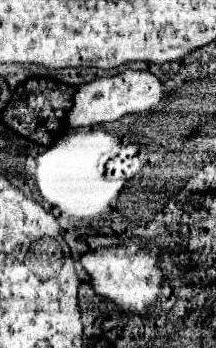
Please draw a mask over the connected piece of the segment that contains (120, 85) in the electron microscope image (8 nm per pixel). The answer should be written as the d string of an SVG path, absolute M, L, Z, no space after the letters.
M126 70L110 78L98 78L78 86L74 96L74 106L66 112L66 124L70 128L78 126L96 126L114 122L126 114L138 114L154 108L162 100L162 82L146 70Z

